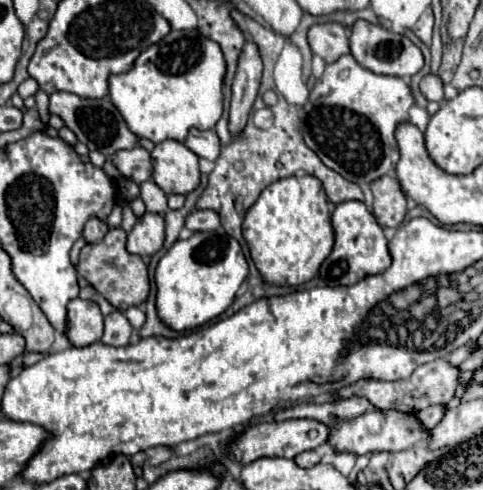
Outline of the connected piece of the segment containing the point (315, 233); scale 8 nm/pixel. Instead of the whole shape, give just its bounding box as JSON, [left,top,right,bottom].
[243,174,333,286]

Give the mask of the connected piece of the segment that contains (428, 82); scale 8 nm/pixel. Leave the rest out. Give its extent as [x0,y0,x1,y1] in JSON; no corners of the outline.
[419,74,443,102]

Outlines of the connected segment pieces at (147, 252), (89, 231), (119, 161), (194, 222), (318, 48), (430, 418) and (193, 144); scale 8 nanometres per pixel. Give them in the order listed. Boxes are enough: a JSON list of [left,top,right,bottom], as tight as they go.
[[127,214,165,256],[83,216,109,242],[109,146,151,184],[185,210,221,232],[307,22,349,64],[417,404,445,428],[185,128,221,160]]

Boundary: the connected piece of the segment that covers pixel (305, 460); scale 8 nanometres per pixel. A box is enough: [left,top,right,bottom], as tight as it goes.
[295,450,319,468]

